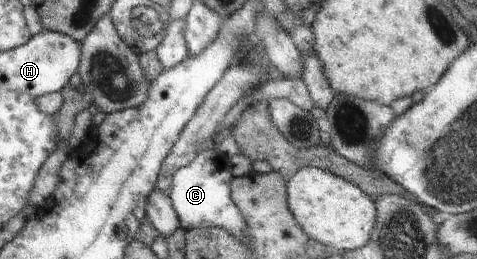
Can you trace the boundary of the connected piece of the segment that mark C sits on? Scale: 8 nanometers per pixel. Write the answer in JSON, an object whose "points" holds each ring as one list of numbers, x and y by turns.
{"points":[[206,143,196,151,197,156,179,169,173,177,169,200,178,219,180,227,186,231,190,228,221,227,228,232,237,232,241,224,240,214,231,198,231,181,233,180,230,158,216,148,216,143]]}

